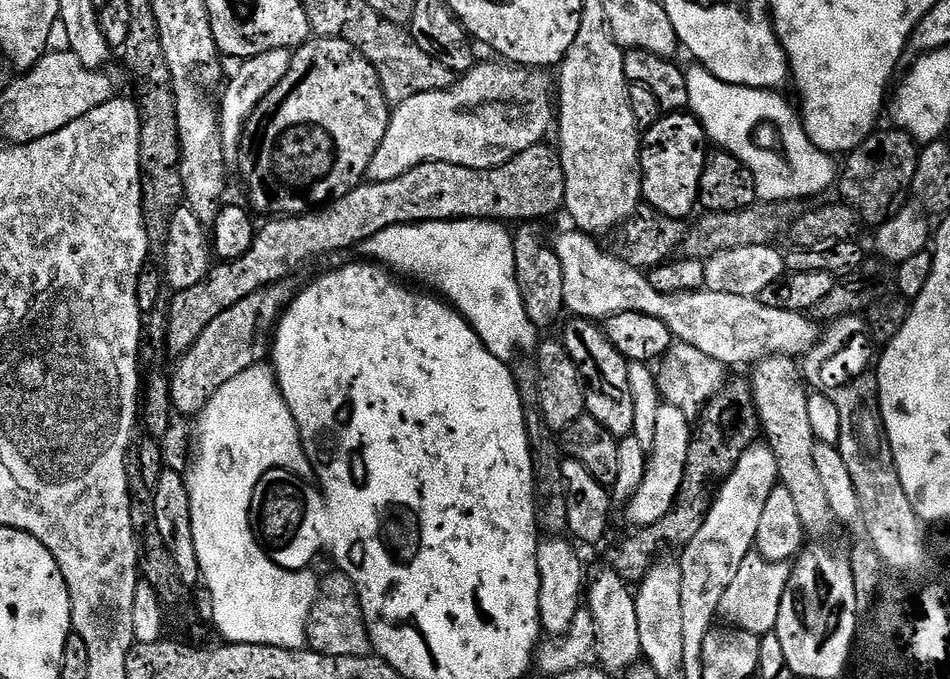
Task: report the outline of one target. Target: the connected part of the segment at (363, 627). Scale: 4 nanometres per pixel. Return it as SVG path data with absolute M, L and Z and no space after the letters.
M332 562L325 567L324 579L309 614L308 635L315 651L333 656L362 656L373 651L372 629L368 626L358 586L338 563Z

